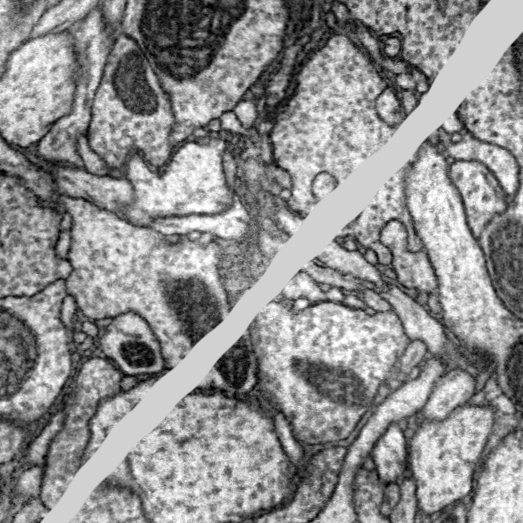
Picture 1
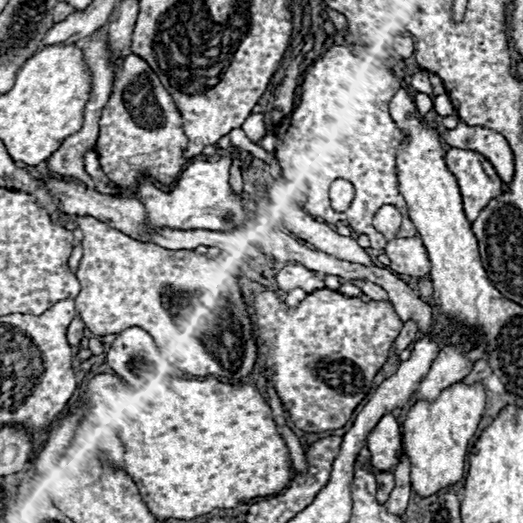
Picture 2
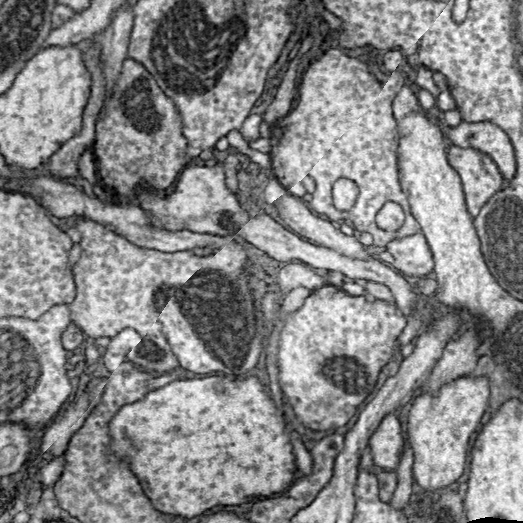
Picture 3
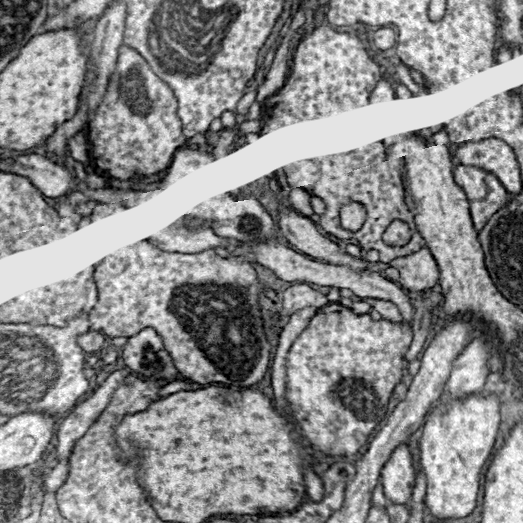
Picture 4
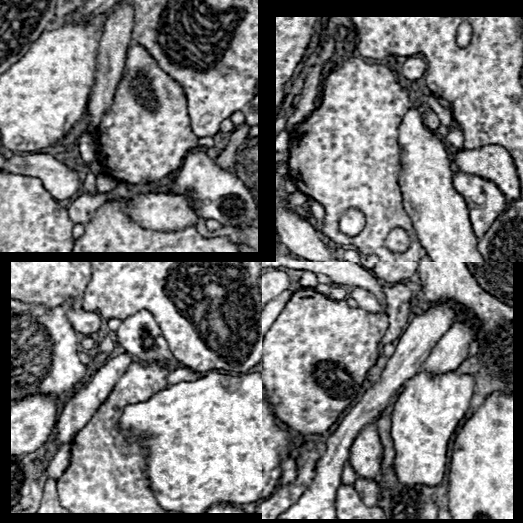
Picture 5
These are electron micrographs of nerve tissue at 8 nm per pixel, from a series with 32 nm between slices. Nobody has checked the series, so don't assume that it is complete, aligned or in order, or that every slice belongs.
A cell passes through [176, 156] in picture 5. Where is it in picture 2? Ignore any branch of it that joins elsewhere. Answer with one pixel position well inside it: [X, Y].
[141, 134]

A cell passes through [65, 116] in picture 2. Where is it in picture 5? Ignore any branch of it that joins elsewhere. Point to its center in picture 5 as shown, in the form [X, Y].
[39, 99]

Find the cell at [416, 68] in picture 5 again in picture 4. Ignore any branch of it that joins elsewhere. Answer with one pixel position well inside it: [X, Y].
[385, 39]

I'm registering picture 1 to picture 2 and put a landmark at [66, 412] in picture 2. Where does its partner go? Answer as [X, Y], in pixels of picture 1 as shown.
[61, 398]

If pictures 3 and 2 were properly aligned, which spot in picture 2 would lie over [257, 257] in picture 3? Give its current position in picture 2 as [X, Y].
[252, 257]

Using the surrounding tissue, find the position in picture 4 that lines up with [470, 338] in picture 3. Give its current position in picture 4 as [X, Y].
[476, 353]

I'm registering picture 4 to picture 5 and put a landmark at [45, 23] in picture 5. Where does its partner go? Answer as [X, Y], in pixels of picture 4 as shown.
[36, 26]

